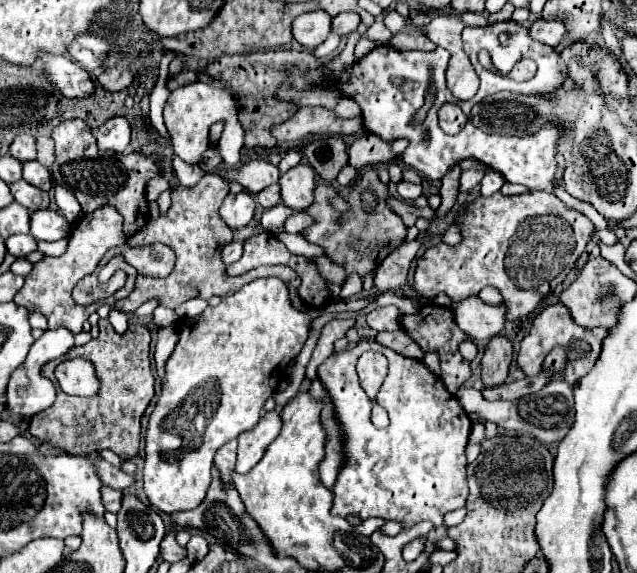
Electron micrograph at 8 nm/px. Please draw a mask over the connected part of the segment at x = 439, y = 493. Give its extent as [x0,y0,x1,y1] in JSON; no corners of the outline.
[318,342,472,528]

